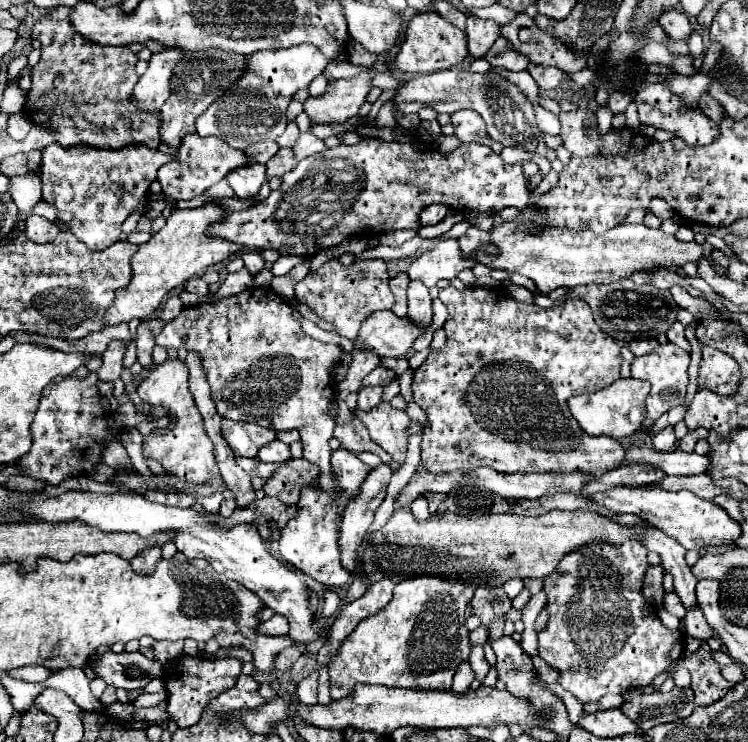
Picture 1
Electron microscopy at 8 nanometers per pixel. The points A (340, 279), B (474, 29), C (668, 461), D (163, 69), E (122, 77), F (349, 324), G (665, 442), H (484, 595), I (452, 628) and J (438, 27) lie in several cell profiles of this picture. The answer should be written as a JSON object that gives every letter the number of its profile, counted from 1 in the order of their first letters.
{"A":1,"B":2,"C":3,"D":4,"E":5,"F":1,"G":6,"H":7,"I":8,"J":9}

